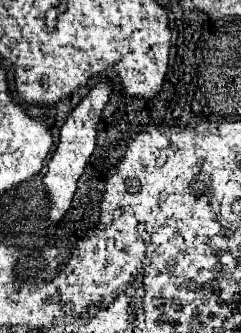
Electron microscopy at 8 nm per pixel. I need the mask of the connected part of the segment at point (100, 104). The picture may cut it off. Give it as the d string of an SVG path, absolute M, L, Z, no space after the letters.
M103 80L99 84L95 84L91 88L91 92L79 102L79 106L67 116L65 124L61 126L61 136L59 136L59 144L57 144L57 150L55 154L51 156L49 160L49 168L47 168L47 174L43 178L43 184L47 188L47 194L49 194L49 202L51 202L51 212L49 212L49 218L51 218L51 224L55 226L63 214L71 208L71 200L73 200L73 194L77 190L77 180L81 178L83 170L85 170L85 164L95 148L95 136L97 136L97 124L101 120L101 112L105 108L105 104L109 102L109 96L111 96L111 82L109 80Z

